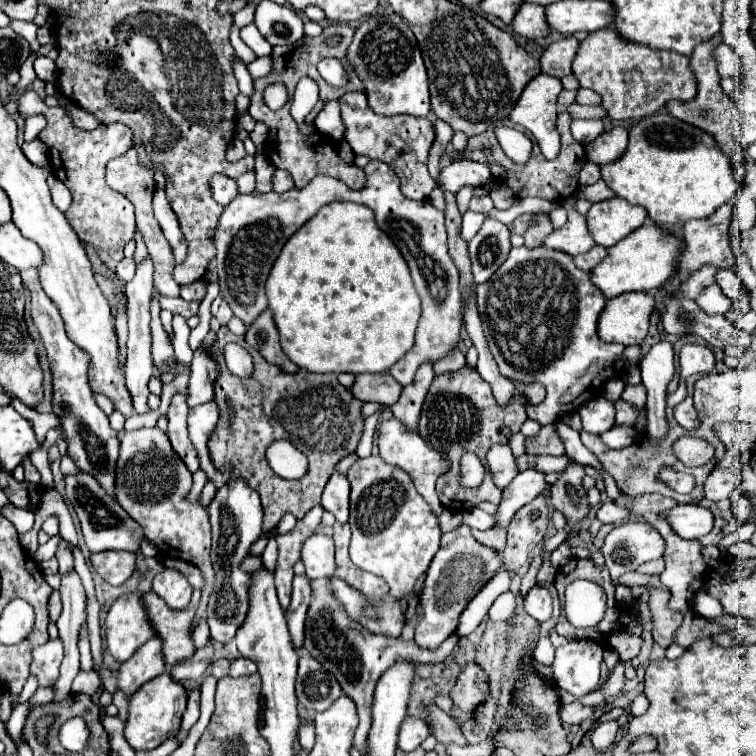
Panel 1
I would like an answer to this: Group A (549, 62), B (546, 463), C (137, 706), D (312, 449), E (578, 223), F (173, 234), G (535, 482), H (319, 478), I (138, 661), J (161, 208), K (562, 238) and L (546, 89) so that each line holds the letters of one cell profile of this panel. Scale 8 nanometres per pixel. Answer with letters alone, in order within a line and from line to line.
A
B
C
D H
E K
F J
G
I
L

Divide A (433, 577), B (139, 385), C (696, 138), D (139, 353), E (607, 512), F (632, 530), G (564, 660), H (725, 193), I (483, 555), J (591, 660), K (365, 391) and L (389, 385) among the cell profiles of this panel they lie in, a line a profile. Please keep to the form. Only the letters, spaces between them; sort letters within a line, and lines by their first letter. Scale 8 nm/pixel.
A I
B D
C H
E
F
G J
K L

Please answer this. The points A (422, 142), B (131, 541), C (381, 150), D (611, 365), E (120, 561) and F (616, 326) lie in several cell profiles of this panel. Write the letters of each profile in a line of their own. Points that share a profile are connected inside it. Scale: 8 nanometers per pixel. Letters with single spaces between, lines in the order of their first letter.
A C
B
D
E
F

